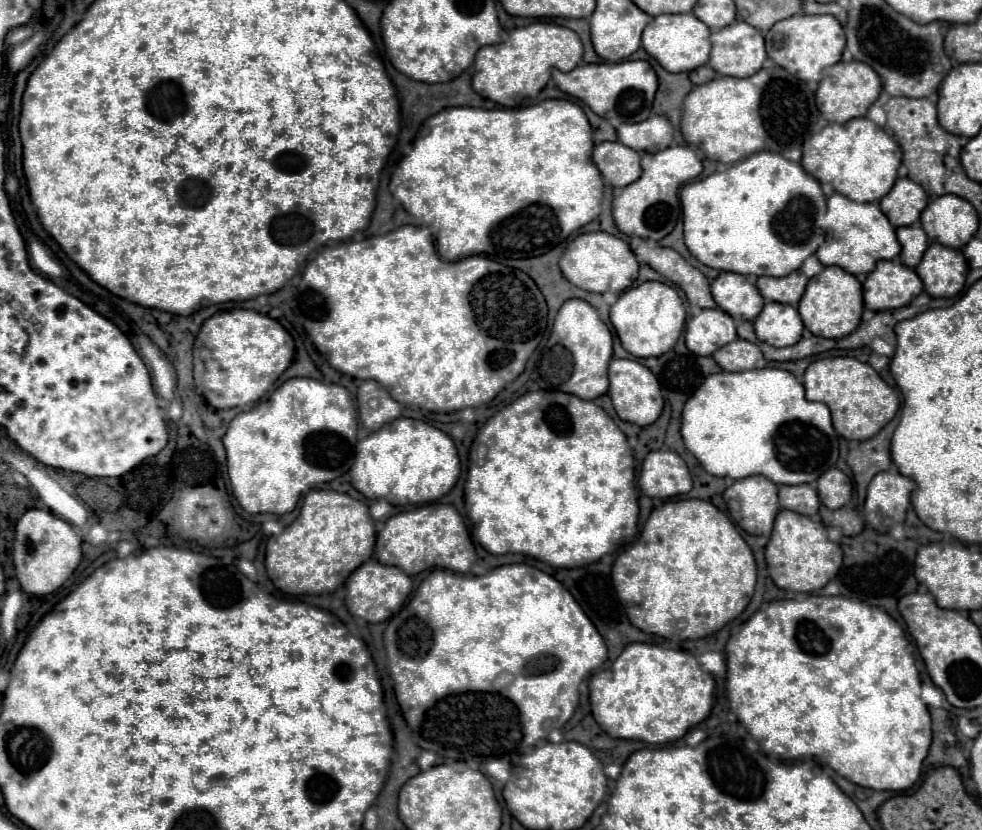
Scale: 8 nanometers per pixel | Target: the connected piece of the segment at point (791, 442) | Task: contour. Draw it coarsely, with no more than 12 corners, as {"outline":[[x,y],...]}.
{"outline":[[776,367],[708,375],[680,433],[710,475],[814,483],[828,407]]}

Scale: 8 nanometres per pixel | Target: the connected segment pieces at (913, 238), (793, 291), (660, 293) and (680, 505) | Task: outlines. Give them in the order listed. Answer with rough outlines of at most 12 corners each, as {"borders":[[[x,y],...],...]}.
{"borders":[[[920,225],[898,227],[900,261],[914,269],[928,237]],[[804,273],[758,277],[766,301],[796,305],[804,295]],[[670,285],[626,289],[610,309],[622,347],[664,355],[686,311]],[[710,501],[650,513],[611,578],[634,627],[716,633],[756,587]]]}

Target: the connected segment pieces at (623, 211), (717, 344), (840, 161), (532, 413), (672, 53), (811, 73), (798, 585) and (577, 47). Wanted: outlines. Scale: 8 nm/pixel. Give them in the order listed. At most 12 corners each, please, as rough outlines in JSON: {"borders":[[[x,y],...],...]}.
{"borders":[[[686,145],[642,155],[640,179],[612,201],[616,227],[660,241],[680,187],[702,173]],[[702,309],[684,329],[696,355],[712,355],[736,339],[734,319]],[[818,109],[800,163],[856,203],[892,189],[902,149],[870,119]],[[534,391],[470,449],[492,555],[584,567],[638,534],[634,457]],[[694,13],[658,15],[642,47],[670,73],[708,63],[710,29]],[[794,15],[766,33],[768,57],[804,81],[842,59],[832,15]],[[782,509],[766,545],[780,589],[820,591],[840,571],[826,527]],[[551,21],[480,47],[472,89],[513,108],[552,69],[572,71],[580,37]]]}

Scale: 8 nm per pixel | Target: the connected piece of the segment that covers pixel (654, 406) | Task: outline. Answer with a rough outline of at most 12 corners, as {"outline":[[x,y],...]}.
{"outline":[[612,359],[608,395],[622,421],[646,427],[664,407],[656,375]]}

